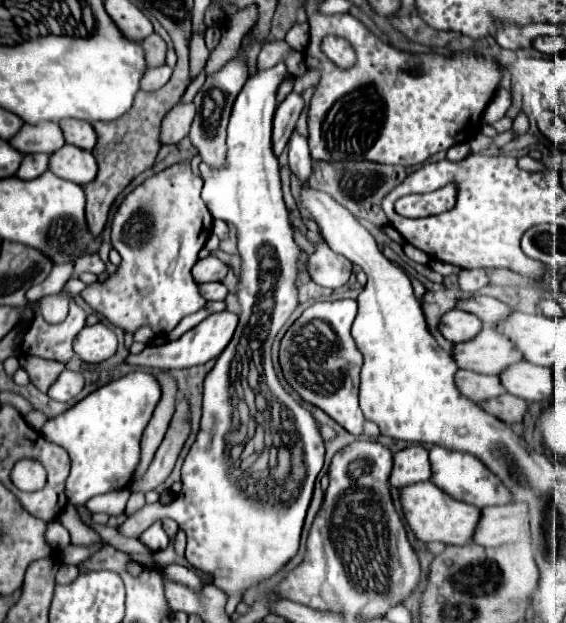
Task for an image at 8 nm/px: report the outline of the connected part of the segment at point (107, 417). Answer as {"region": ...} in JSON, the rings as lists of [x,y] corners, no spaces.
{"region":[[[137,370],[107,386],[91,392],[67,412],[47,420],[41,434],[63,446],[71,458],[71,474],[67,478],[67,498],[73,506],[83,506],[97,494],[125,488],[139,460],[139,444],[151,414],[161,398],[161,386],[149,372]]]}

